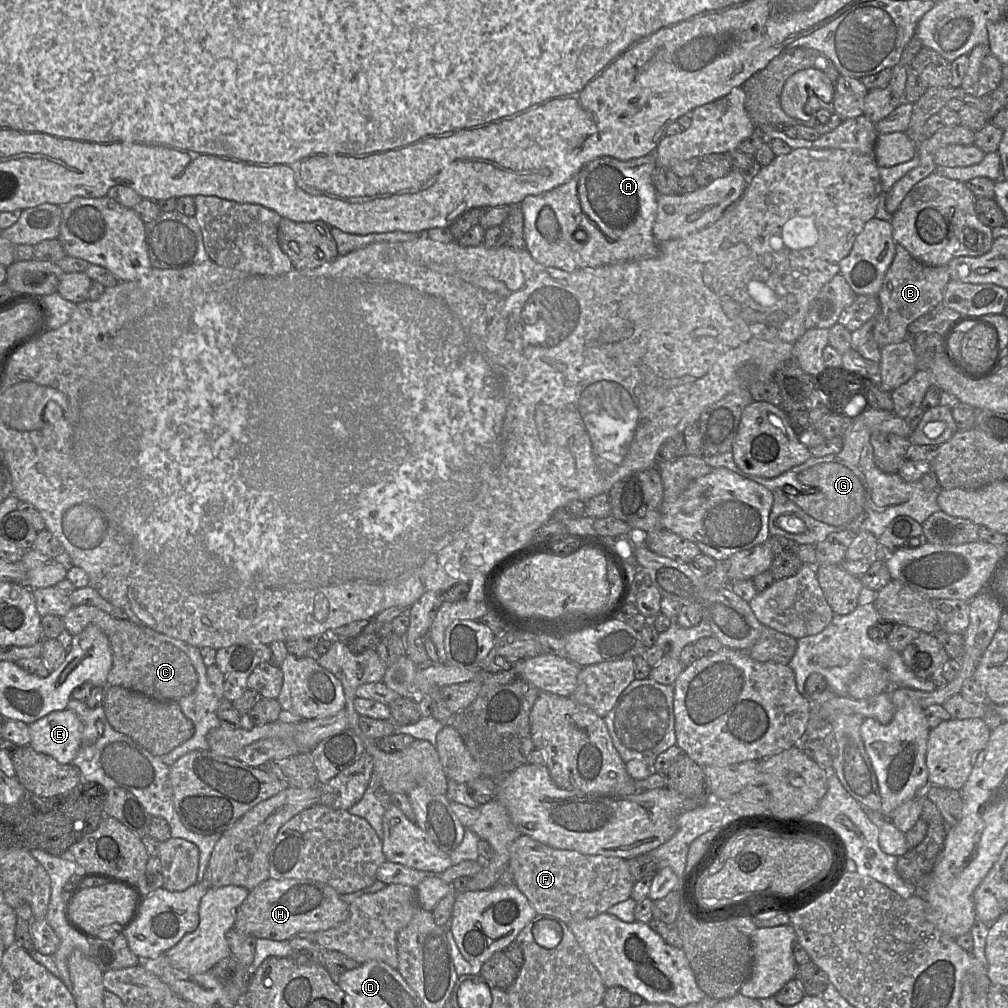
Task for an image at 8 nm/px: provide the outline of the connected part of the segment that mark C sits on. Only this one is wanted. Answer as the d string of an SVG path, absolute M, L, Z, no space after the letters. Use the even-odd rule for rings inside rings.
M80 605L72 607L63 621L72 636L88 625L96 625L108 637L113 665L107 677L107 686L127 688L158 701L178 701L197 687L198 675L189 656L179 647L148 635L142 626L129 619L118 619L97 607Z

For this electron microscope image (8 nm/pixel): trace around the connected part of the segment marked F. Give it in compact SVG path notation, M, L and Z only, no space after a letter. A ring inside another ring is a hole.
M526 835L514 840L509 855L512 880L536 913L552 916L565 924L605 913L613 905L627 900L635 883L625 859L555 849Z

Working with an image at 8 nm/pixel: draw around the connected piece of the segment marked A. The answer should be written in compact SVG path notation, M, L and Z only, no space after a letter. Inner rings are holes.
M653 153L630 160L603 156L585 164L566 183L539 195L526 196L519 204L524 218L525 249L536 262L566 272L656 257L659 243L653 235L658 211L658 193L652 181L655 167ZM545 206L555 212L562 228L557 243L548 243L536 226L538 214Z

